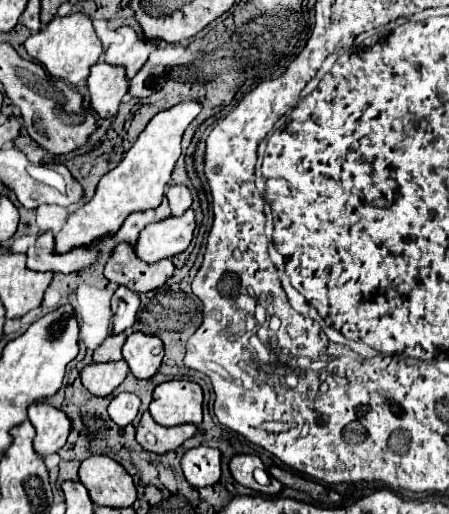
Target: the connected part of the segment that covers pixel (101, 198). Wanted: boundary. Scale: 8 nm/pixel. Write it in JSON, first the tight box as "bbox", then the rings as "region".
{"bbox":[54,101,200,253],"region":[[[194,101],[178,103],[172,109],[160,111],[140,133],[138,141],[126,153],[122,163],[100,179],[94,197],[68,215],[64,227],[54,235],[54,253],[68,253],[78,247],[90,247],[94,241],[112,237],[130,213],[158,207],[164,197],[164,185],[170,181],[170,173],[180,157],[182,133],[198,113],[200,105]]]}

